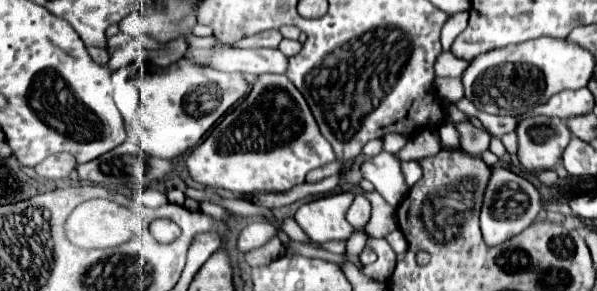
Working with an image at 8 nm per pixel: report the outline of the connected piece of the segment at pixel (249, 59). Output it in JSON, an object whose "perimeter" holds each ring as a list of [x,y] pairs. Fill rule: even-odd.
{"perimeter":[[[190,48],[186,50],[184,58],[194,60],[194,64],[206,64],[208,68],[220,70],[220,72],[250,72],[254,76],[258,74],[284,74],[286,66],[288,66],[288,58],[276,50],[276,48],[248,48],[248,50],[240,50],[240,48]]]}

